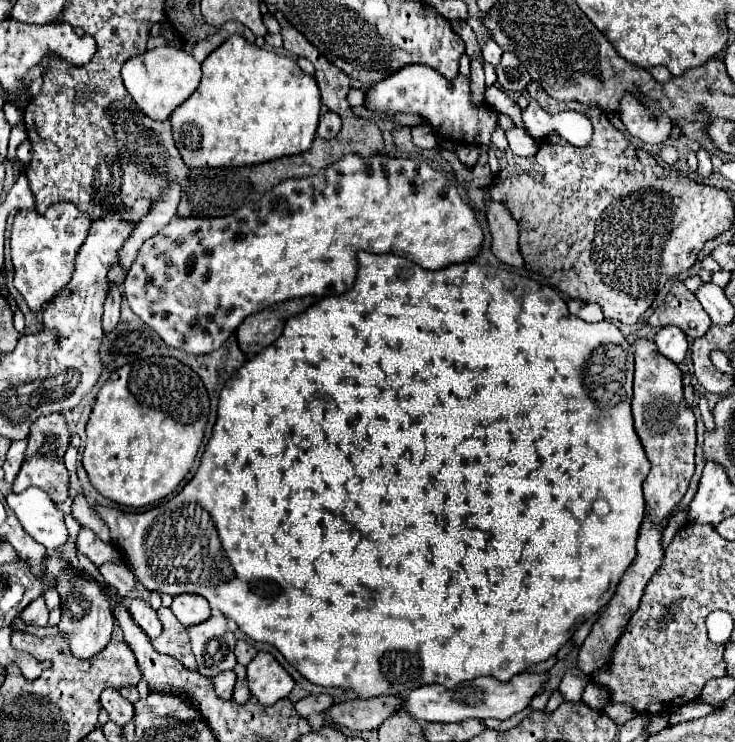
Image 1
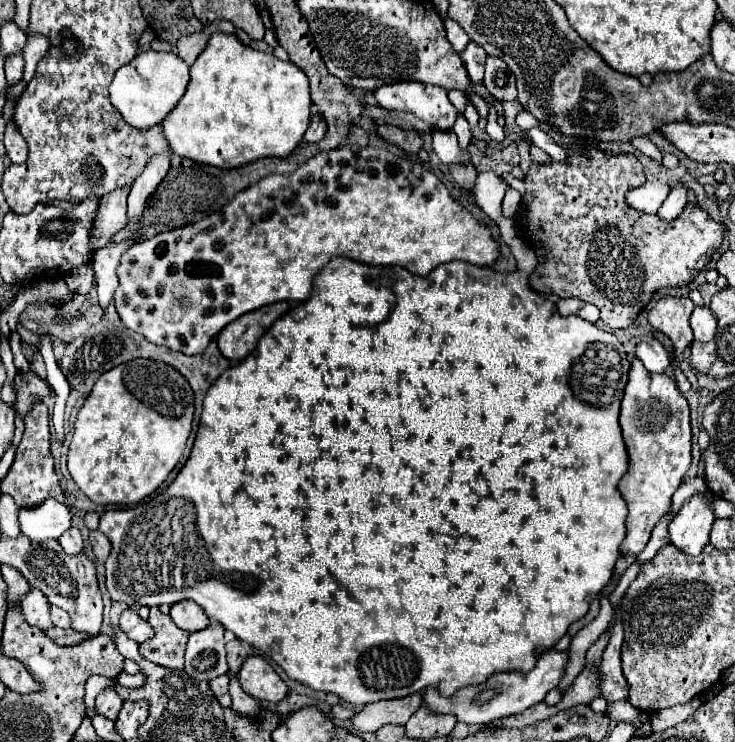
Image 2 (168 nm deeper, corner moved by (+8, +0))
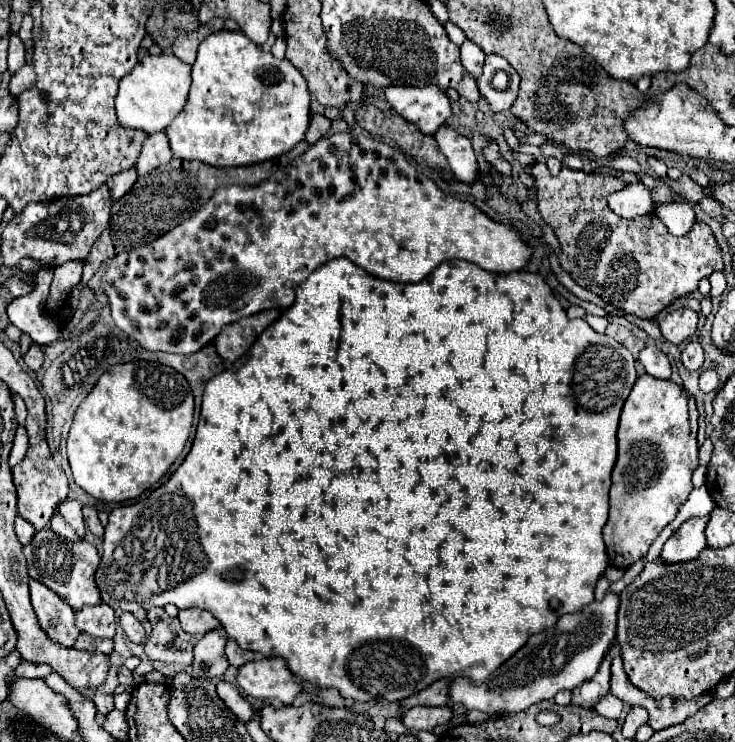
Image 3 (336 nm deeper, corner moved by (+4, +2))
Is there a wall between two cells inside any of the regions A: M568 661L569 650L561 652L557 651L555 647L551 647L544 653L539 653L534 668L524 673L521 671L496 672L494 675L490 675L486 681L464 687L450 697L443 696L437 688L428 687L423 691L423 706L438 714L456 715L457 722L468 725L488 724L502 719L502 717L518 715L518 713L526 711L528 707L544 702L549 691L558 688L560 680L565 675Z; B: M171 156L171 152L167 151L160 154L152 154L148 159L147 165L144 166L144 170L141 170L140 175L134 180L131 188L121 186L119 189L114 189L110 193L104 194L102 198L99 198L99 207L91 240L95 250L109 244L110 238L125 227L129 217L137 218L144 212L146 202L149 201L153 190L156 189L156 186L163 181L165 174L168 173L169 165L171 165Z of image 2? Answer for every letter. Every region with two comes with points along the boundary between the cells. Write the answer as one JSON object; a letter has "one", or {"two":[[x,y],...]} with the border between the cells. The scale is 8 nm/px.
{"A":"one","B":{"two":[[130,188],[126,197],[126,213],[129,216]]}}

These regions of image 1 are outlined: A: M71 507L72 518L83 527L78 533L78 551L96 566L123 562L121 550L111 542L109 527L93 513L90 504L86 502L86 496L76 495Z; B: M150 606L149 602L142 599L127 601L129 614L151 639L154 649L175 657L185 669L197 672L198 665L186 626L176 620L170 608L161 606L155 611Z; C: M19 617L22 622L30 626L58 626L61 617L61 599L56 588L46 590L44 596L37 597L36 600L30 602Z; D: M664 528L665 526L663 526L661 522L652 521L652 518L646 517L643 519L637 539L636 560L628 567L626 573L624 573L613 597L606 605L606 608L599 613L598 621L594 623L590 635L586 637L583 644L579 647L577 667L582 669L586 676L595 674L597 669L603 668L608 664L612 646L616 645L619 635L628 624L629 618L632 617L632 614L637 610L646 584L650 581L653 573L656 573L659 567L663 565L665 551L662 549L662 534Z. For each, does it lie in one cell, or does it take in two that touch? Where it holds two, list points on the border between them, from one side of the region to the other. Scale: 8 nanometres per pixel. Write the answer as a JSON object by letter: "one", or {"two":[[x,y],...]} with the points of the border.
{"A":{"two":[[83,528],[89,528],[100,538],[110,542]]},"B":{"two":[[157,611],[156,614],[161,623],[162,630],[160,634],[151,640]]},"C":{"two":[[43,596],[42,598],[48,611],[47,624]]},"D":"one"}

